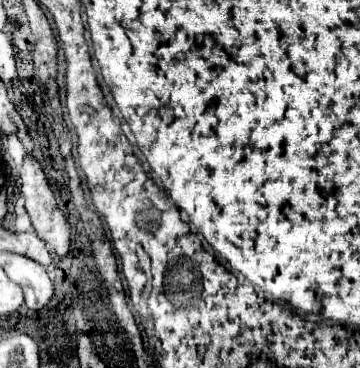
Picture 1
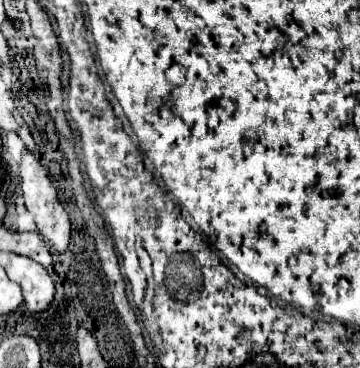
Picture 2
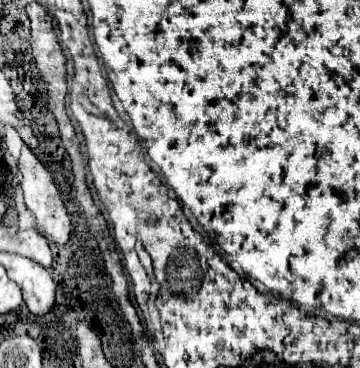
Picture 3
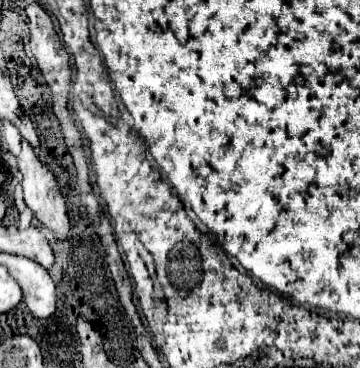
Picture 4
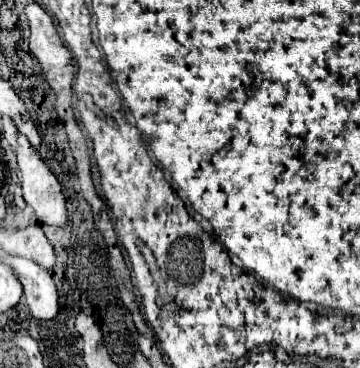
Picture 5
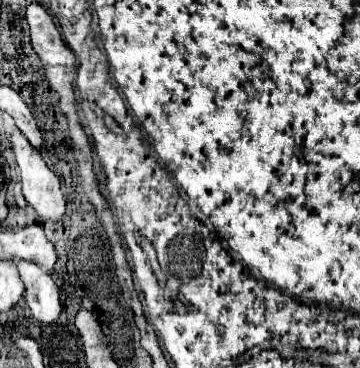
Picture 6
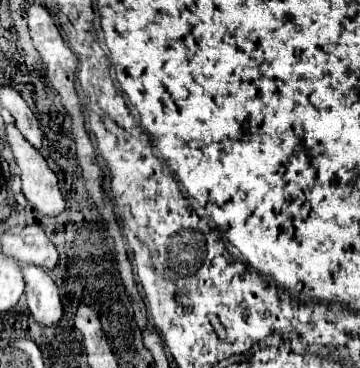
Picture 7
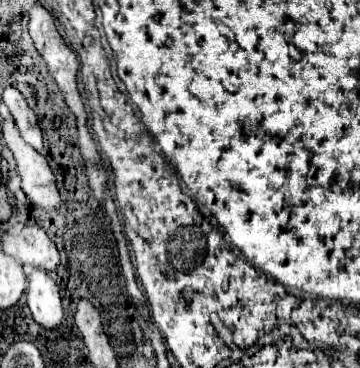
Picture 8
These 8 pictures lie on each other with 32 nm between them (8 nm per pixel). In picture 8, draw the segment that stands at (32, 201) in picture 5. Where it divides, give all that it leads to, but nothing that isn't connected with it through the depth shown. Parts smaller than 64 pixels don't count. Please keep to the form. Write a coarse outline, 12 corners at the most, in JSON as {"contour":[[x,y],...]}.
{"contour":[[12,118],[2,136],[16,158],[22,190],[44,210],[60,194],[46,158],[22,140]]}

